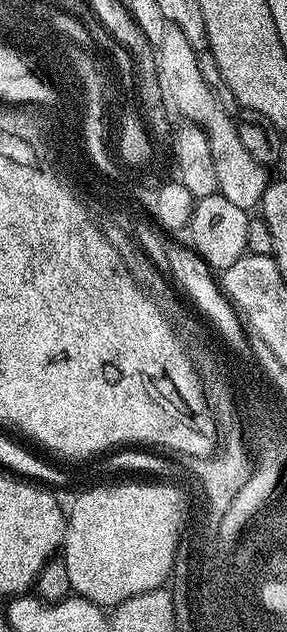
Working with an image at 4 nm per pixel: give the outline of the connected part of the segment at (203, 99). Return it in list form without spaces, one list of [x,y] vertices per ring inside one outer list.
[[[169,27],[158,47],[156,63],[161,87],[170,98],[174,109],[176,104],[177,111],[184,119],[199,125],[210,139],[210,155],[214,155],[214,171],[218,174],[218,192],[237,207],[255,210],[264,198],[264,192],[270,183],[269,170],[259,165],[250,155],[250,151],[242,147],[242,139],[238,139],[236,130],[237,122],[228,118],[231,117],[229,110],[218,104],[206,79],[202,79],[197,50],[190,47],[182,31]]]

